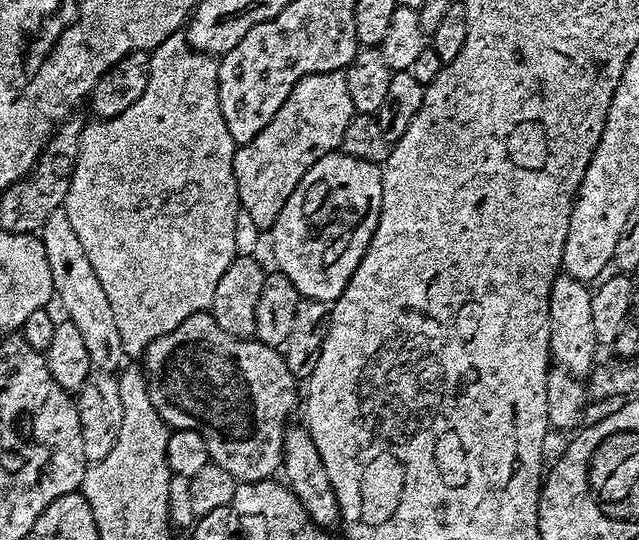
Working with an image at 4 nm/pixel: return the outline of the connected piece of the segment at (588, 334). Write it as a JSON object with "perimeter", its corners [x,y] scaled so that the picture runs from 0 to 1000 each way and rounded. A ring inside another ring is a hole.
{"perimeter":[[[876,507],[859,537],[859,611],[862,613],[862,659],[867,669],[901,700],[919,700],[933,680],[931,613],[928,611],[926,535],[911,519]]]}

